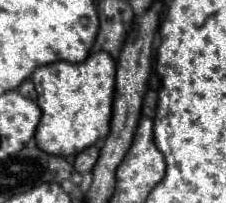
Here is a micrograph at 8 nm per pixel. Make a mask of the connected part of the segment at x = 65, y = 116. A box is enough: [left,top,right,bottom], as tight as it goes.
[32,52,116,156]

